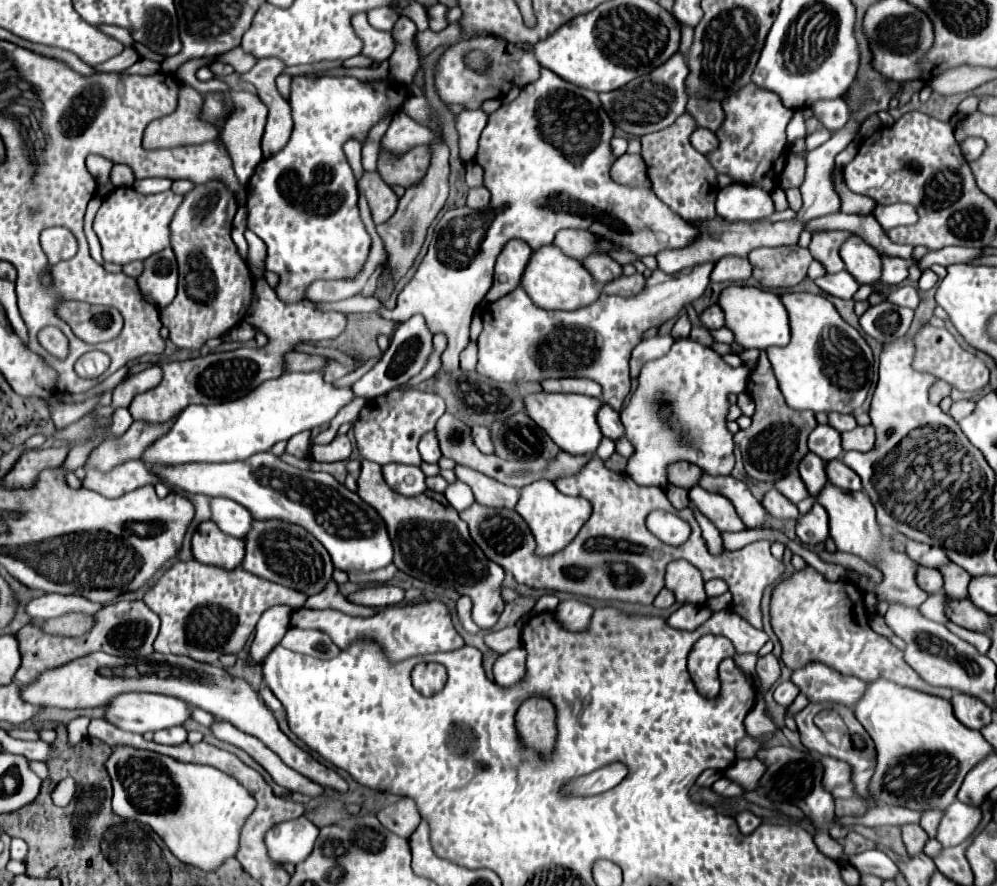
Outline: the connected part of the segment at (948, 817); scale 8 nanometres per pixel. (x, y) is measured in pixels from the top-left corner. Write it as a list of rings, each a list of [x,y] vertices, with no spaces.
[[[955,801],[943,815],[937,841],[943,847],[955,847],[963,843],[981,823],[981,811],[977,807],[963,805],[961,801]]]

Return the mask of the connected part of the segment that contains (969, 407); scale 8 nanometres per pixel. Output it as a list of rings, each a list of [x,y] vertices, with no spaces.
[[[961,399],[961,401],[953,401],[951,409],[949,409],[949,415],[955,419],[955,421],[961,421],[963,417],[971,415],[975,411],[975,401],[971,399]]]

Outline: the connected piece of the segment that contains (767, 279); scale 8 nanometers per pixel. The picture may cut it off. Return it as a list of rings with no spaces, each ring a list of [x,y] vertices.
[[[799,245],[755,249],[749,253],[749,263],[753,265],[753,277],[763,287],[793,287],[805,279],[807,267],[811,263],[809,249]]]

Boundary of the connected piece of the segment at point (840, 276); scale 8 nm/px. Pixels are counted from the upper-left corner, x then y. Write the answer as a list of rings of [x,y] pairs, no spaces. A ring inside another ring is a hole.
[[[839,271],[835,275],[823,275],[815,279],[815,283],[829,295],[839,297],[839,299],[851,299],[853,293],[859,289],[859,283],[853,281],[853,277],[847,271]]]

